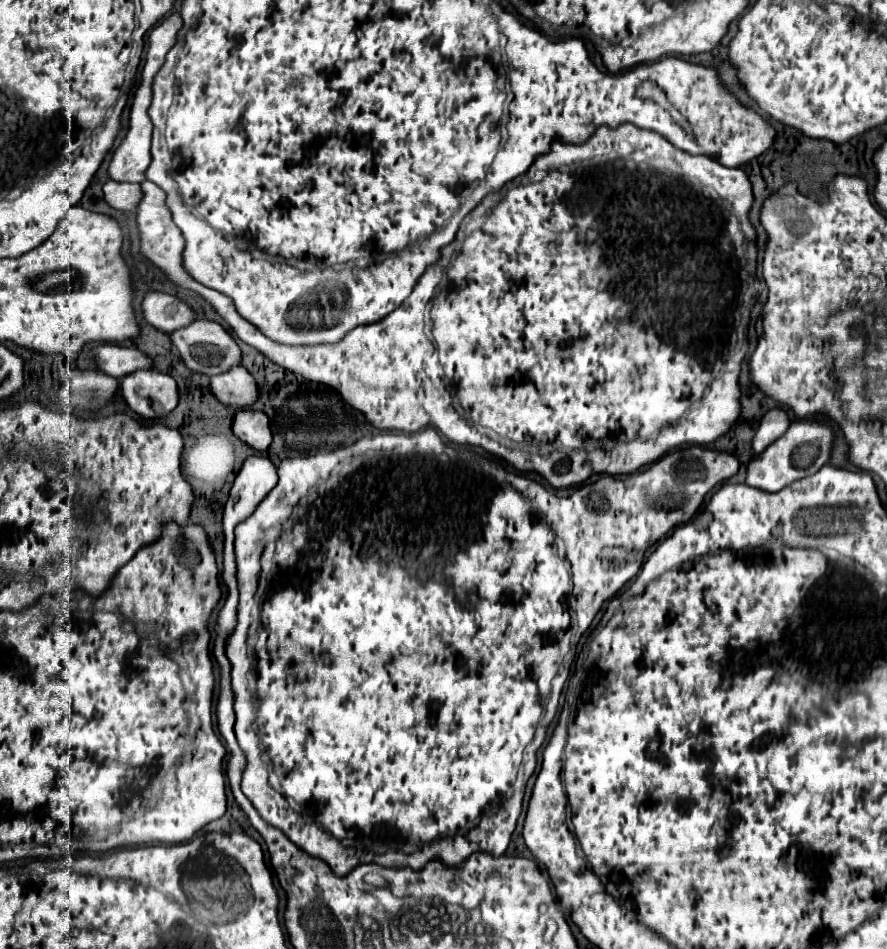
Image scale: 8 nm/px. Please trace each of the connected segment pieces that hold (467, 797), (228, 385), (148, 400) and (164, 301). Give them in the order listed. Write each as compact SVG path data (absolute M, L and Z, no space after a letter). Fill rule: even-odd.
M424 428L414 434L364 438L352 446L326 454L284 458L278 466L278 484L234 530L240 602L236 628L232 630L226 644L226 656L232 662L230 678L236 712L234 732L240 748L246 754L242 792L270 826L280 828L298 848L310 856L330 864L338 876L350 874L362 862L378 862L380 866L392 868L410 866L420 870L432 860L440 860L442 864L456 868L474 852L488 852L496 858L502 856L510 844L512 832L522 812L522 786L526 786L528 778L534 774L536 752L546 740L546 730L557 715L559 699L570 676L580 636L588 630L600 606L638 574L646 548L664 538L670 528L688 522L700 508L704 496L736 472L736 456L700 446L688 446L668 452L664 458L650 464L642 472L620 478L600 476L598 480L576 488L570 496L560 496L546 490L538 480L508 472L500 464L496 472L488 458L468 448L452 448L444 444L440 434L432 428ZM305 496L313 496L313 502L310 498L307 500L307 507L310 506L308 514L312 516L318 512L320 520L298 520L296 528L286 532L276 542L274 574L268 582L268 588L258 590L262 550L266 542L282 532L282 524L292 516L298 500ZM552 532L564 540L566 552L560 548L560 540L556 540Z
M244 366L230 368L230 372L222 372L220 376L210 376L212 394L232 408L246 408L258 396L258 386L250 372Z
M158 370L132 372L120 378L126 404L142 418L164 418L178 404L178 388L172 376Z
M148 292L142 300L142 316L162 332L174 332L194 320L194 312L178 298L164 292Z

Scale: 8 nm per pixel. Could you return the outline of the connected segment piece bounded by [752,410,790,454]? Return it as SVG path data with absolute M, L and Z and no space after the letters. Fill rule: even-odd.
M770 410L764 414L764 418L760 420L760 426L752 438L752 450L754 454L760 454L762 450L766 450L766 446L772 444L772 440L780 438L790 426L790 420L786 416L784 410Z

